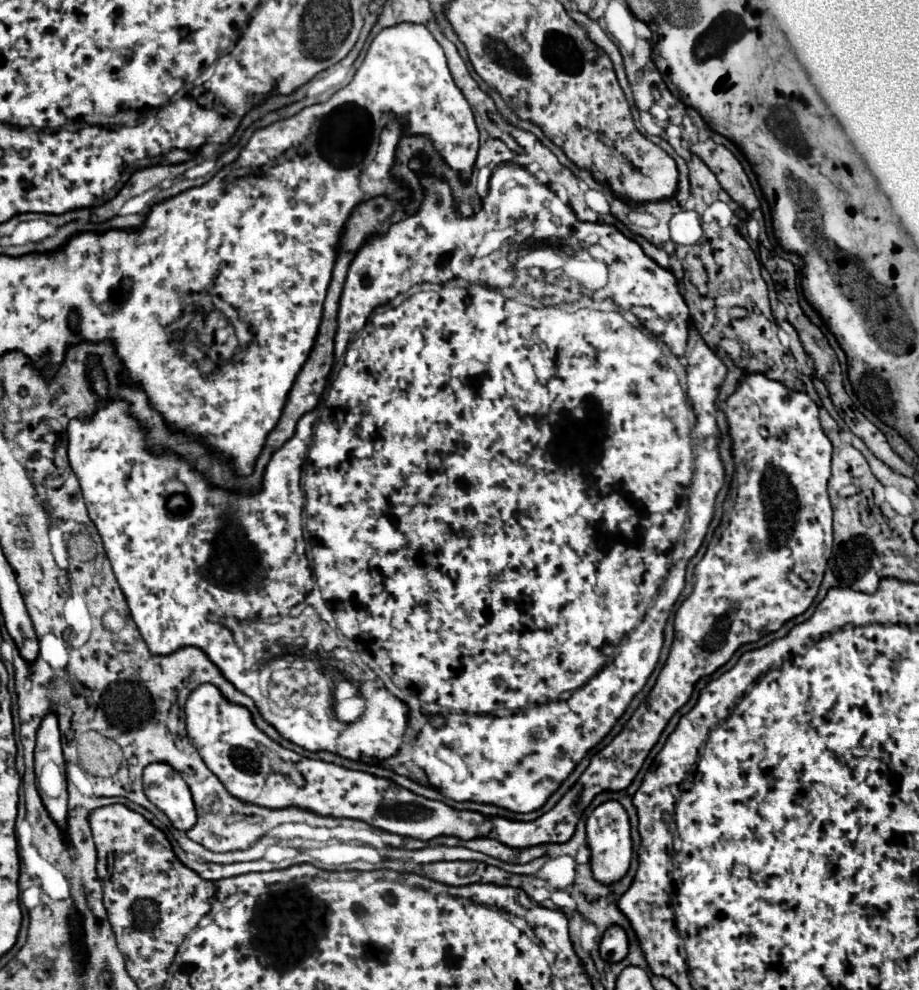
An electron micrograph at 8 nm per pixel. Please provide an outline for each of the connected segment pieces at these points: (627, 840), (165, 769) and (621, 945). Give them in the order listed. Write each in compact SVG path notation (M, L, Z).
M609 800L595 808L587 818L587 844L591 850L591 870L593 878L601 884L613 884L621 880L631 864L631 826L627 812L615 800Z
M153 762L143 770L145 796L167 814L177 830L189 830L195 824L195 806L189 786L181 774L165 762Z
M609 926L599 944L601 958L609 964L621 962L627 956L627 950L629 950L629 942L625 930L621 926Z

